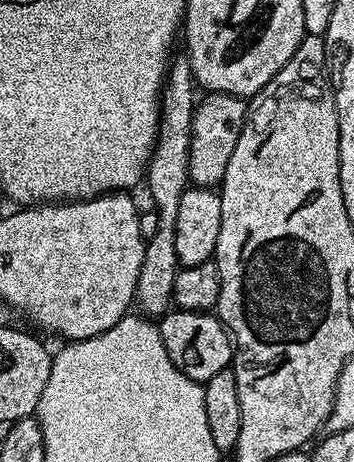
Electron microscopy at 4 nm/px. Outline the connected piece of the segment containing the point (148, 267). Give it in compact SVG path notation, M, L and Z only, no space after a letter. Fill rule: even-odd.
M173 62L166 80L166 94L162 99L162 130L158 136L158 146L146 172L146 187L156 202L156 232L147 236L142 257L142 269L138 269L138 285L135 302L139 310L148 317L163 317L173 306L174 277L178 277L181 265L178 249L174 249L178 205L182 193L190 186L188 178L188 154L192 135L192 113L198 102L197 88L194 86L192 69L187 62Z

